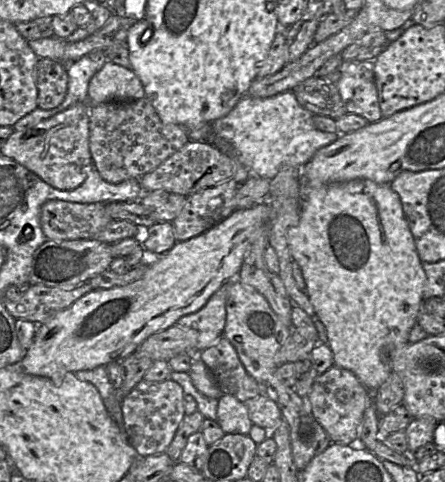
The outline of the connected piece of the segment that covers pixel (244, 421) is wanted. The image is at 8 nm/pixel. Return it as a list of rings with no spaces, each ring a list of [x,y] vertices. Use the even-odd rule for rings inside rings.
[[[229,394],[218,399],[216,420],[225,434],[248,435],[253,426],[245,403]]]

